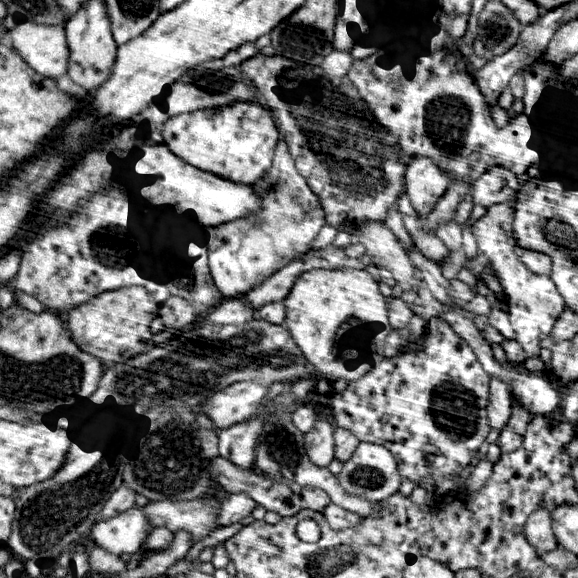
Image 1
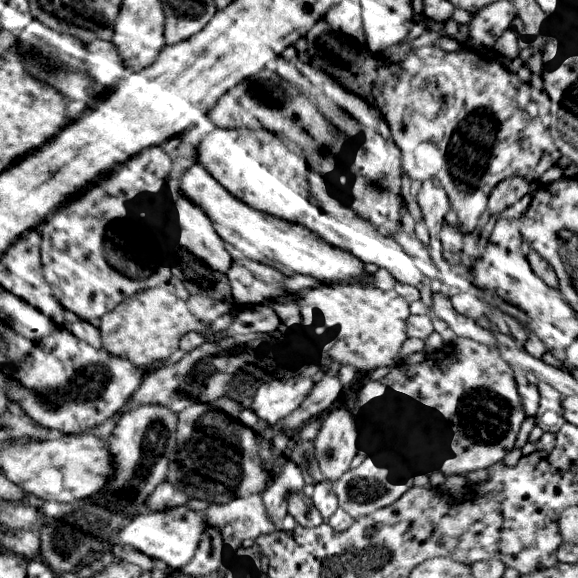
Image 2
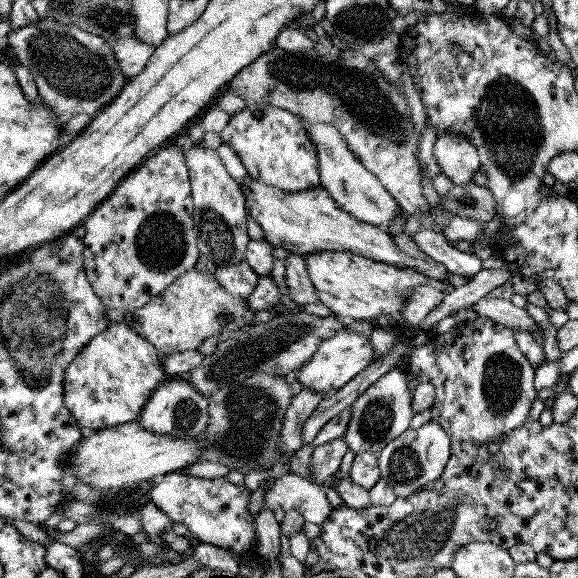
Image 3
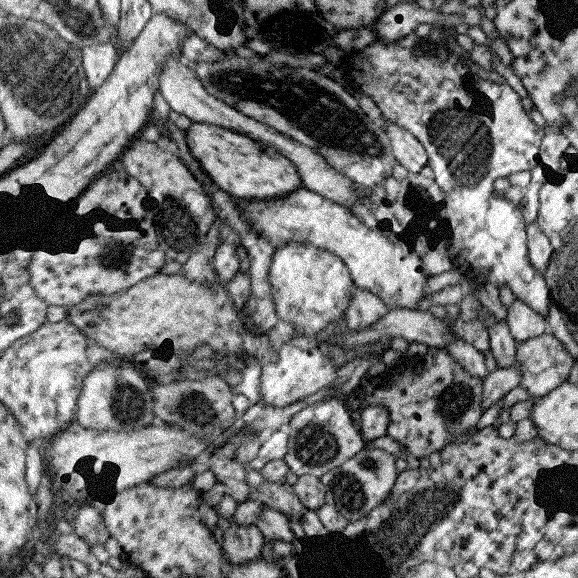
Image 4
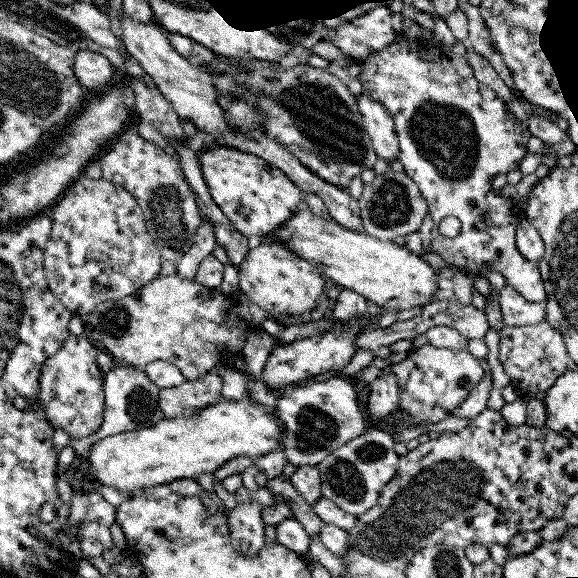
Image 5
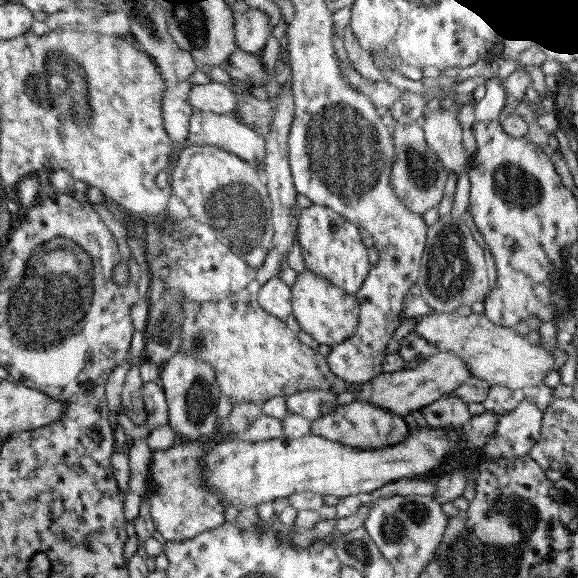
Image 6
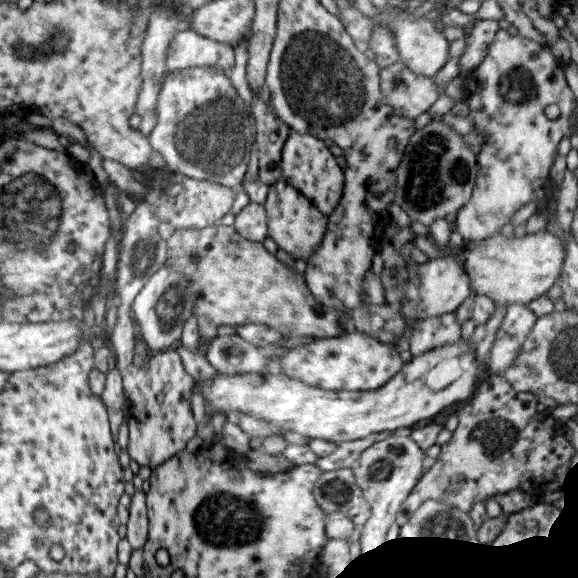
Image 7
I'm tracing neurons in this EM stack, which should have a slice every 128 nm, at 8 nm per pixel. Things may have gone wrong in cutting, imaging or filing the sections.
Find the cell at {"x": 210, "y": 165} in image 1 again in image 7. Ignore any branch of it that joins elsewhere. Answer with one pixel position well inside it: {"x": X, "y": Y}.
{"x": 306, "y": 162}

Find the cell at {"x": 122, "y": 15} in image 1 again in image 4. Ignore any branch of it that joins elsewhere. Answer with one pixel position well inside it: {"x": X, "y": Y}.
{"x": 135, "y": 12}

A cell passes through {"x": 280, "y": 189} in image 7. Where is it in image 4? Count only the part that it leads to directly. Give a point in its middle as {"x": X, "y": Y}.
{"x": 311, "y": 290}

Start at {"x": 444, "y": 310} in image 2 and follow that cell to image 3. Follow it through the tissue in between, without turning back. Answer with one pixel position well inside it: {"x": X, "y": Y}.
{"x": 465, "y": 264}

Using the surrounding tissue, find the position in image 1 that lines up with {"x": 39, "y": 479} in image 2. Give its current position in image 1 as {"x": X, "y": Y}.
{"x": 15, "y": 463}

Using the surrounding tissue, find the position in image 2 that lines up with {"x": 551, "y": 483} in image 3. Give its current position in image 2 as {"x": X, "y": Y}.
{"x": 527, "y": 495}

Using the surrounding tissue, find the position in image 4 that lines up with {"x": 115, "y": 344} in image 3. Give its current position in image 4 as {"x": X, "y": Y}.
{"x": 39, "y": 336}

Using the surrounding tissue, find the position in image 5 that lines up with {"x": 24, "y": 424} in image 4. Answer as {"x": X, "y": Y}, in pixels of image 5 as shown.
{"x": 43, "y": 435}

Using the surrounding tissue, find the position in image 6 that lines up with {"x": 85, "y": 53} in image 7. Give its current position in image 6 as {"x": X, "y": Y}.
{"x": 102, "y": 106}

